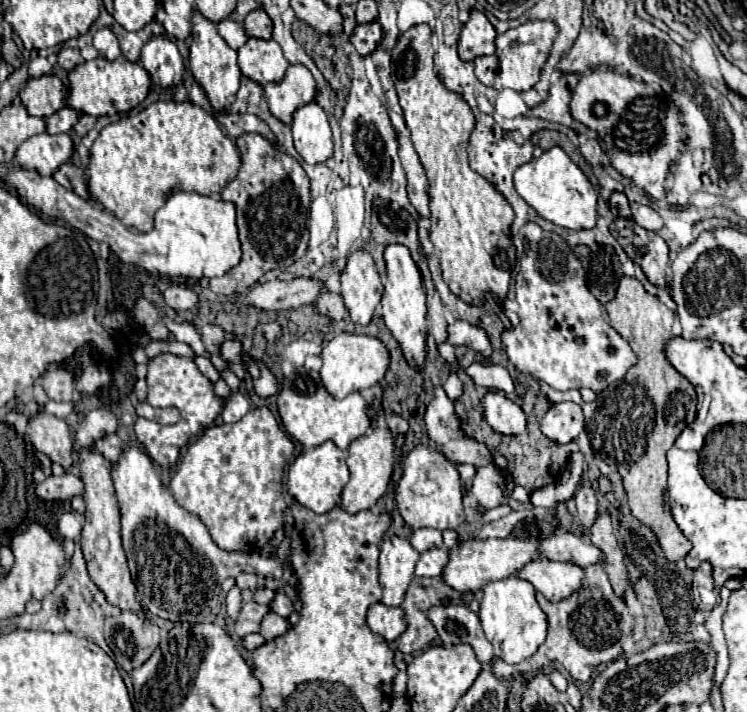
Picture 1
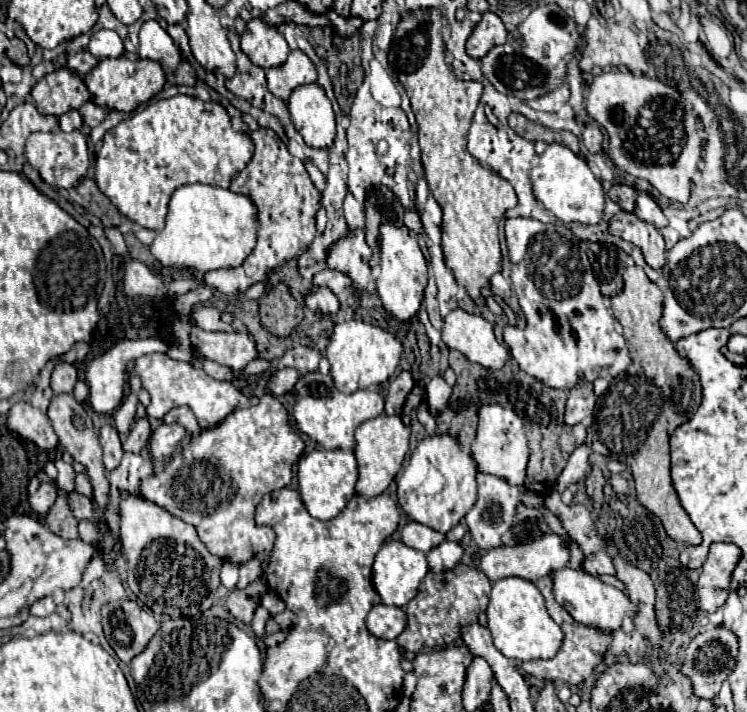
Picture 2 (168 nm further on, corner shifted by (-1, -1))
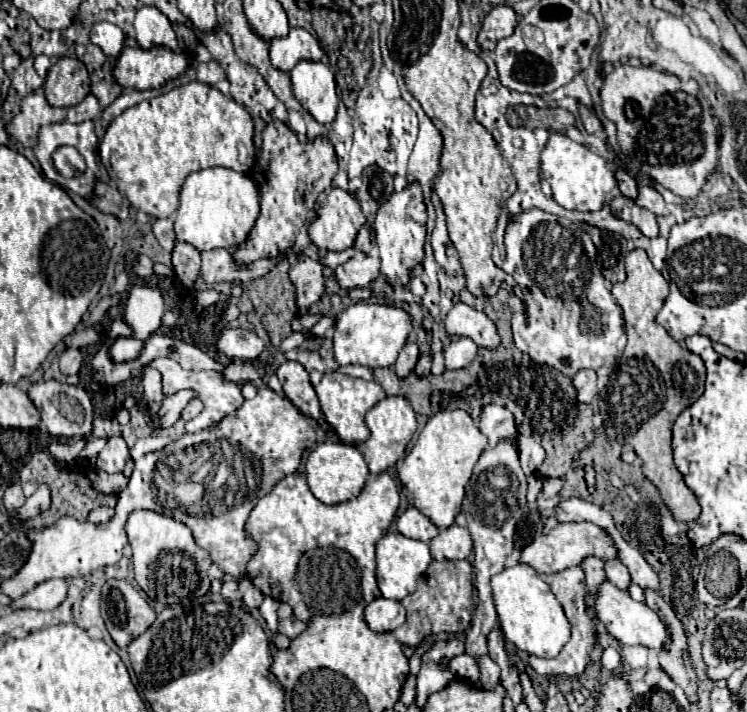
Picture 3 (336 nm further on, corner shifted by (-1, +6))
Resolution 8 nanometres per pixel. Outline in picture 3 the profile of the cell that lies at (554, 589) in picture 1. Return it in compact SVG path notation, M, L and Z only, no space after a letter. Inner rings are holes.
M608 580L600 584L600 592L596 592L596 600L594 600L594 606L590 608L590 614L592 618L596 618L600 624L606 626L608 634L612 634L622 644L630 644L630 646L642 644L642 646L660 650L666 642L666 626L662 624L658 614L650 610L646 604L632 600L628 592L616 588Z

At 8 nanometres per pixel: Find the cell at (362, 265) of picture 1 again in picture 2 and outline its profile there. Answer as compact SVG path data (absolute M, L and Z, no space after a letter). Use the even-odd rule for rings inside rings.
M354 229L330 245L326 265L334 271L342 271L350 275L354 281L354 287L362 291L372 281L370 265L368 265L370 257L372 257L372 251L364 241L364 231Z

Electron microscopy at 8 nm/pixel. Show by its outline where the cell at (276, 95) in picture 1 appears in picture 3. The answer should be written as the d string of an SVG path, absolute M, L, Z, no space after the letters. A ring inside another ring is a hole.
M290 28L286 38L274 38L270 42L270 62L272 68L290 72L300 60L320 60L324 52L318 40L302 28Z

